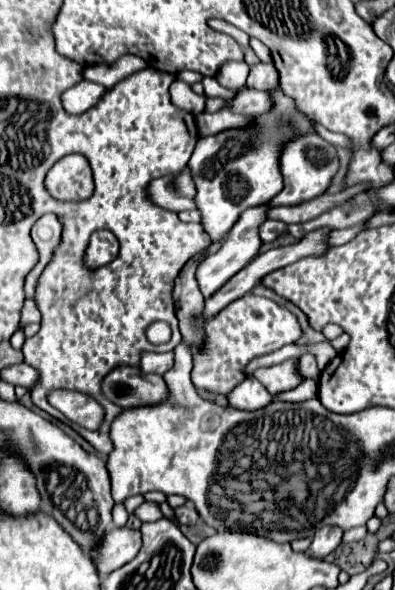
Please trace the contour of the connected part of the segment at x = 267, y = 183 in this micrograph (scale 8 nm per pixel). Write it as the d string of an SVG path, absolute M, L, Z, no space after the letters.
M278 89L274 95L274 111L256 117L256 125L250 129L234 129L216 137L202 137L190 157L192 177L198 189L196 205L202 213L202 227L212 237L220 241L228 229L238 221L240 213L248 207L268 203L282 189L280 177L280 147L286 139L296 137L312 129L312 121L304 117L294 101Z

